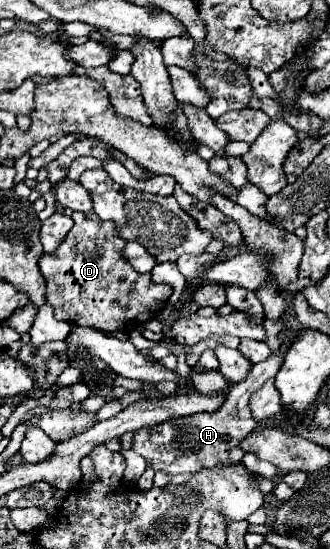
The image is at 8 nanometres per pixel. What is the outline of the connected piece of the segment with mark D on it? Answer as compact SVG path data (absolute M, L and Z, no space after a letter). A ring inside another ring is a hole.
M74 212L72 218L74 218L74 226L66 234L64 242L52 254L44 254L40 258L40 272L48 284L46 298L54 308L54 318L72 322L74 326L96 326L98 330L104 332L118 332L118 330L126 332L130 330L128 322L142 324L158 318L168 298L172 296L172 288L166 284L152 282L150 274L128 270L128 262L124 262L124 254L122 254L126 240L120 238L120 234L116 234L116 222L112 220L102 222L100 218L96 218L94 212L88 214Z

